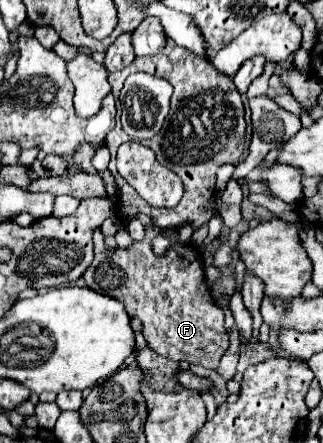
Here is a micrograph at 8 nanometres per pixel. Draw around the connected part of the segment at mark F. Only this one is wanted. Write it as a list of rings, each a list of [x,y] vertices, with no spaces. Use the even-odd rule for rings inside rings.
[[[147,226],[145,238],[133,242],[129,248],[109,248],[101,232],[93,234],[93,244],[95,258],[83,274],[85,284],[95,292],[121,300],[125,310],[143,322],[143,336],[157,354],[175,362],[187,360],[189,364],[215,370],[229,346],[229,336],[225,330],[225,314],[209,294],[211,290],[205,280],[199,248],[191,242],[181,244],[179,230],[161,230],[155,226]],[[159,234],[171,238],[171,246],[165,254],[155,254],[151,246]]]

